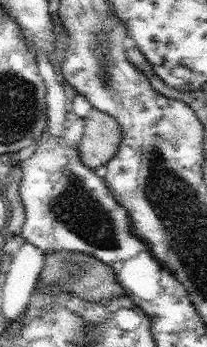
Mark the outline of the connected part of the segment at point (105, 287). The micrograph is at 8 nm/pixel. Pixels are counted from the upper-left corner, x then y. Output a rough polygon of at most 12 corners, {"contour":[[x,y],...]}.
{"contour":[[86,253],[45,254],[40,282],[86,302],[124,296],[112,267]]}

